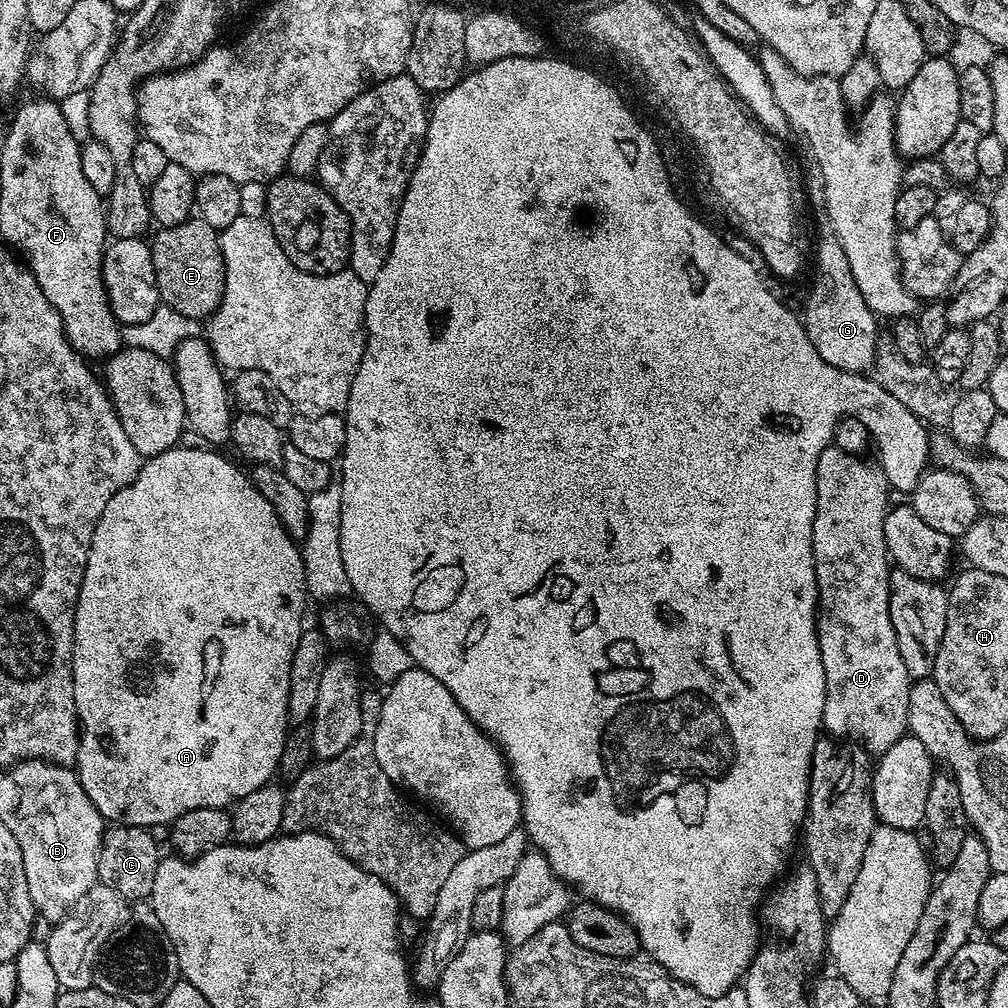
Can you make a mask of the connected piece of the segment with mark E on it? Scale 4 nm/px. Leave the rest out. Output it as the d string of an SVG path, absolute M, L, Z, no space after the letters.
M189 218L180 225L161 227L158 234L150 240L156 286L160 292L161 301L167 306L180 312L184 317L197 320L208 319L222 302L224 293L224 259L220 249L220 237L217 229L199 218Z

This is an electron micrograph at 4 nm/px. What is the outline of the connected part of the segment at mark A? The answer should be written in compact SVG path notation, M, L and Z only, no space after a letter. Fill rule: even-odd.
M177 446L169 452L157 456L149 456L140 465L140 472L132 481L110 502L106 502L106 510L102 510L102 518L98 518L98 526L94 530L94 538L90 542L90 554L86 558L86 570L82 578L80 593L76 599L76 613L74 614L74 634L72 635L72 681L74 682L74 706L76 719L80 721L80 753L76 755L75 767L90 802L104 816L108 822L131 822L136 828L156 830L159 824L171 825L186 810L199 808L228 808L235 805L236 801L246 798L246 794L254 794L263 784L269 783L277 775L282 746L288 740L290 721L288 717L288 699L290 698L291 662L293 661L295 647L301 632L306 628L304 623L304 603L310 600L310 595L304 584L304 568L301 549L297 541L292 538L275 513L274 508L256 488L250 476L240 468L235 468L224 456L219 456L219 451L208 446L200 448L184 448Z

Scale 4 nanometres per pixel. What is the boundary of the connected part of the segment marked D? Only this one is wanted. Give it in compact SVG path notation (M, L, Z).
M829 446L822 450L816 467L816 513L812 527L812 549L814 550L814 570L816 571L816 633L818 634L818 650L822 654L822 670L826 674L826 690L824 691L824 723L823 731L832 738L851 738L859 742L869 754L879 754L890 750L894 742L901 740L908 732L908 711L910 710L910 690L913 679L906 670L906 662L902 662L902 654L898 650L898 638L894 634L894 622L890 622L890 590L888 574L890 557L884 544L884 519L890 507L888 501L890 485L885 469L875 468L867 464L859 455L852 455L842 449Z

